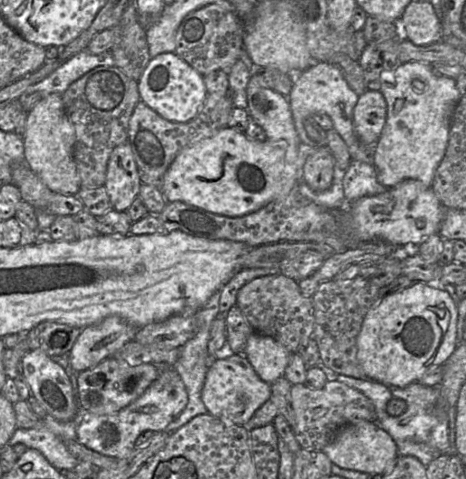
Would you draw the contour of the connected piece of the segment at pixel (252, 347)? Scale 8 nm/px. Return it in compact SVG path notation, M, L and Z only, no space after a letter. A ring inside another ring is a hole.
M256 331L248 337L243 351L260 379L268 384L284 376L292 354L273 338Z

